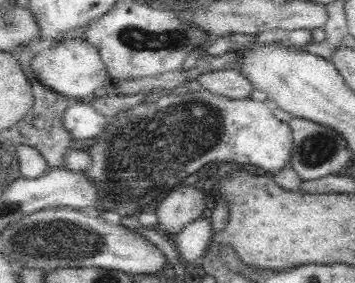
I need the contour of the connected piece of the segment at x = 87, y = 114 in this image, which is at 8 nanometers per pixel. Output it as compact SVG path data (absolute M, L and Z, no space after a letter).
M89 100L70 103L66 113L64 113L63 126L76 140L96 137L106 130L108 123L109 119L98 113Z

